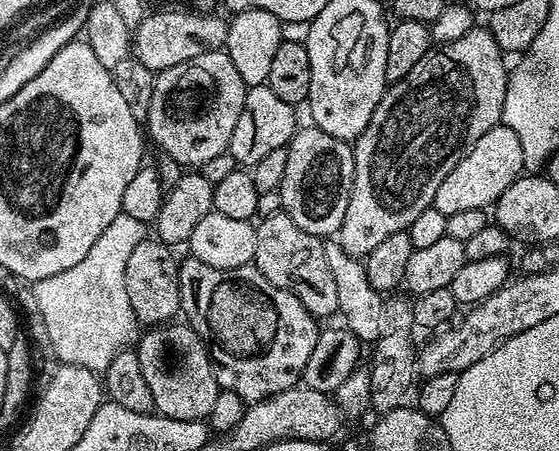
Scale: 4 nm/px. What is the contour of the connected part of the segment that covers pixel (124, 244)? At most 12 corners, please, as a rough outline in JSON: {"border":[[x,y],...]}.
{"border":[[121,214],[77,266],[34,281],[62,363],[103,374],[136,339]]}

